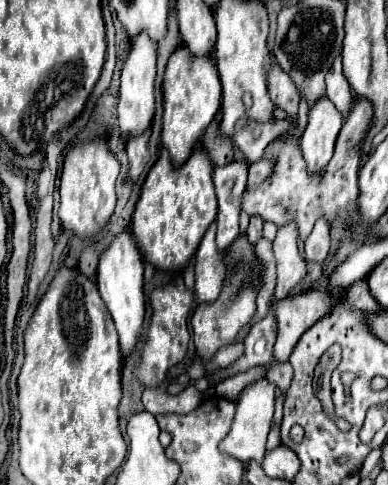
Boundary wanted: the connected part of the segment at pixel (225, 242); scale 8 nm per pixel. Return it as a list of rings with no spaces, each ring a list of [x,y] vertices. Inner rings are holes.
[[[229,162],[217,166],[213,184],[217,194],[217,234],[215,244],[219,250],[227,248],[239,236],[239,198],[247,184],[247,164]]]

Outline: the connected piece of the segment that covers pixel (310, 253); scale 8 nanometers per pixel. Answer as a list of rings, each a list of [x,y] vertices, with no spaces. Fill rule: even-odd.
[[[319,220],[305,240],[305,260],[307,262],[317,262],[323,264],[327,258],[331,246],[331,236],[329,236],[329,224],[325,220]]]

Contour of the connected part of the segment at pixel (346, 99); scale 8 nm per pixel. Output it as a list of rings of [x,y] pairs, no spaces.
[[[337,56],[337,60],[333,60],[333,68],[325,76],[325,84],[327,84],[327,98],[335,104],[335,108],[343,116],[347,116],[347,112],[351,108],[351,100],[353,100],[353,90],[341,72],[339,56]]]

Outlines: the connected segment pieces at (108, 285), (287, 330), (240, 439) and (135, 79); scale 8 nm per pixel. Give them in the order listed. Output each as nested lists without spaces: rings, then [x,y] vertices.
[[[123,230],[121,234],[115,236],[111,246],[101,254],[99,258],[99,296],[105,302],[113,322],[115,330],[119,334],[119,346],[121,352],[127,356],[133,352],[137,344],[137,336],[143,326],[143,316],[145,316],[145,296],[143,296],[143,256],[129,234],[129,230]]]
[[[309,290],[293,298],[285,298],[271,304],[277,318],[277,342],[273,348],[275,362],[287,362],[291,348],[297,344],[309,326],[317,324],[321,316],[327,316],[337,306],[337,298],[327,290]]]
[[[265,380],[251,384],[245,388],[245,392],[239,396],[237,400],[237,414],[231,426],[231,432],[227,434],[227,438],[221,442],[221,452],[241,460],[241,462],[249,462],[249,460],[257,460],[261,462],[265,456],[265,442],[267,442],[267,434],[271,428],[271,418],[273,418],[273,402],[275,402],[275,386]]]
[[[141,32],[137,40],[131,40],[131,50],[125,58],[123,70],[121,70],[121,86],[119,86],[119,106],[117,106],[117,116],[119,116],[119,130],[123,138],[141,134],[145,128],[149,128],[155,112],[155,60],[157,60],[157,44],[149,40]]]

